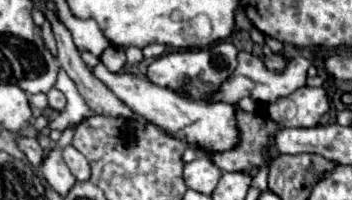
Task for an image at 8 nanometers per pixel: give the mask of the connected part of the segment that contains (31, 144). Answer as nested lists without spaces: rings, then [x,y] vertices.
[[[20,138],[18,140],[18,146],[20,146],[20,150],[26,154],[26,158],[30,160],[30,164],[32,166],[42,166],[42,160],[44,160],[44,150],[42,150],[42,146],[38,144],[38,140],[36,138]]]

